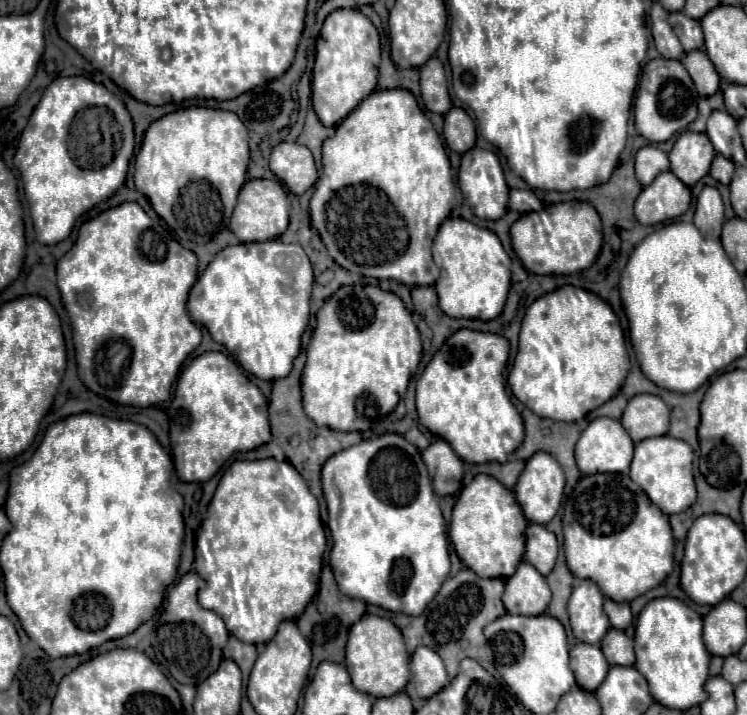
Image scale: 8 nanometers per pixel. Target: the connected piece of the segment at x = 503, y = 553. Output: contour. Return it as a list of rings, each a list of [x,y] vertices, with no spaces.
[[[477,474],[469,486],[465,486],[453,506],[449,538],[459,558],[481,578],[509,578],[517,570],[525,552],[525,528],[527,520],[517,504],[513,492],[499,480]]]

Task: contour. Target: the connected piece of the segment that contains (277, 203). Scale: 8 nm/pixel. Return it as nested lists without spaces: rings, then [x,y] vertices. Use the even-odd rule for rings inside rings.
[[[249,180],[241,192],[237,206],[233,210],[229,228],[239,238],[239,242],[263,242],[279,238],[289,224],[289,198],[285,188],[277,180]]]

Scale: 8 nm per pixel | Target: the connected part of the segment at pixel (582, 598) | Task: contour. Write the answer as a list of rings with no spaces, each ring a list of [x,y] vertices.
[[[579,580],[569,598],[569,620],[575,638],[587,644],[599,644],[609,630],[609,618],[603,612],[603,594],[591,580]]]

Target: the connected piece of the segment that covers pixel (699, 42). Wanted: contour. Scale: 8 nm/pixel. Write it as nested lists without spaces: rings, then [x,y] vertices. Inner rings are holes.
[[[673,12],[669,14],[669,24],[677,32],[677,38],[681,40],[685,52],[701,50],[703,48],[703,32],[701,32],[701,22],[685,16],[683,12]]]

